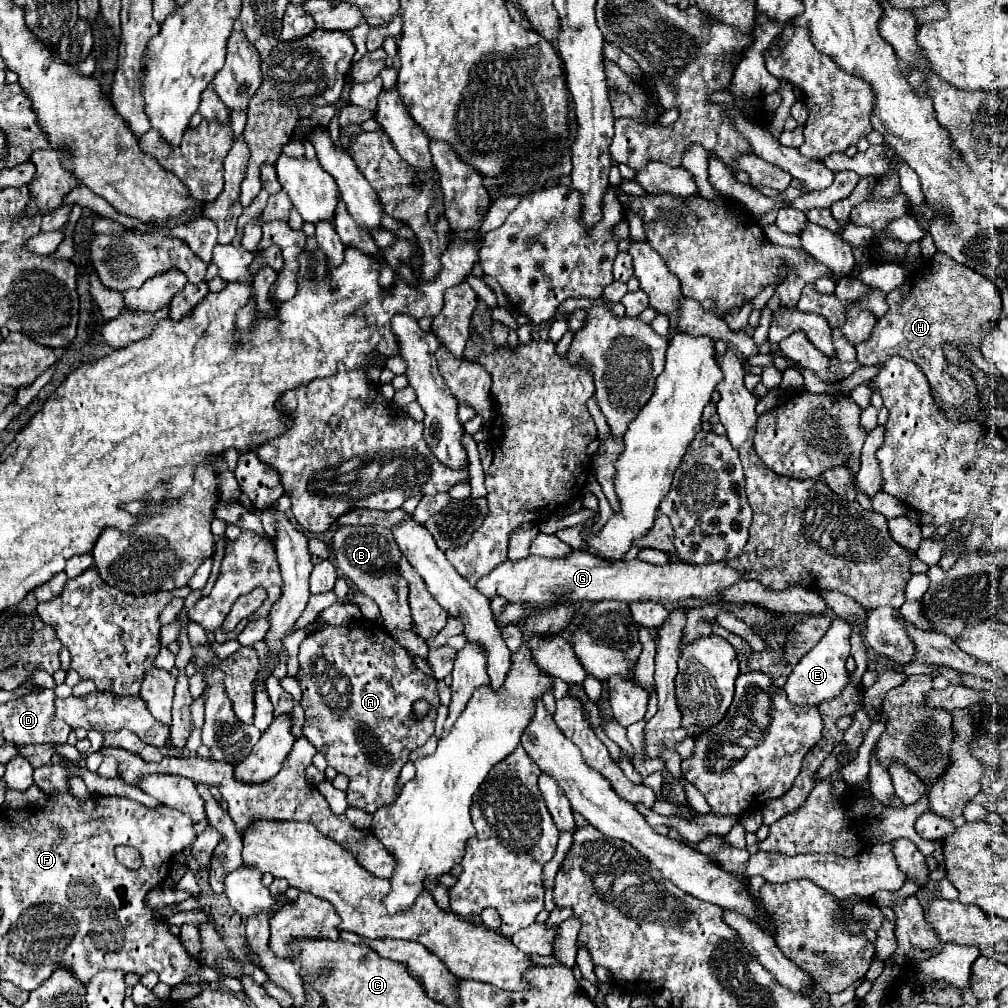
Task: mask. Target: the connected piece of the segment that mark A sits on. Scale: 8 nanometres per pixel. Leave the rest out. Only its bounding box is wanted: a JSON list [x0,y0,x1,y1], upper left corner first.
[299,621,441,814]

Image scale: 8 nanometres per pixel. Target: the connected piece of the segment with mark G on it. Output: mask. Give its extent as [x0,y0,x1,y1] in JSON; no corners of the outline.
[477,551,743,605]

